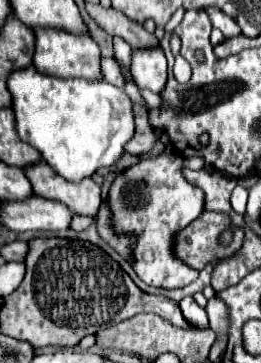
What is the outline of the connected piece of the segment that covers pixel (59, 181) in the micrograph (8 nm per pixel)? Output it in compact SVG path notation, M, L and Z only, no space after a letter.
M44 161L30 165L26 169L26 175L36 195L44 199L62 201L78 215L88 215L88 217L98 215L98 209L102 203L102 191L100 191L100 185L96 185L92 179L80 181L80 183L66 181Z

